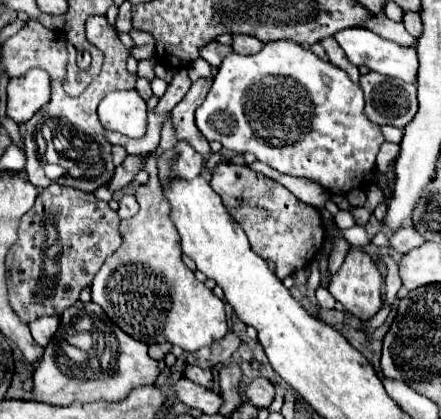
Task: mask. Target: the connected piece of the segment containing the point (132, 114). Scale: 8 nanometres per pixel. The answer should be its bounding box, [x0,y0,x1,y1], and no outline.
[99,91,147,137]

